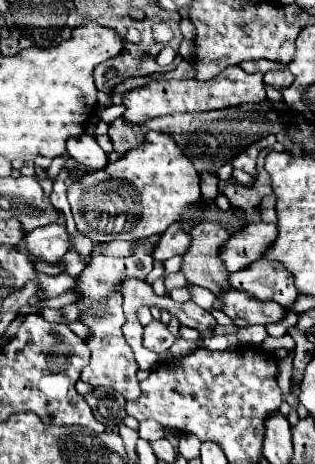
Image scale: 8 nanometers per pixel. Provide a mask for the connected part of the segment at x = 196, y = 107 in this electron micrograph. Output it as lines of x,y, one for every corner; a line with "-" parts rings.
228,66
224,74
212,78
212,80
154,80
142,88
136,88
122,96
122,104
126,106
124,120
132,124
144,124
146,120
154,116
164,114
176,114
176,112
202,112
202,110
216,110
216,108
228,108
228,106
240,106
246,102
264,102
264,82
262,74
254,72
248,74
240,66

